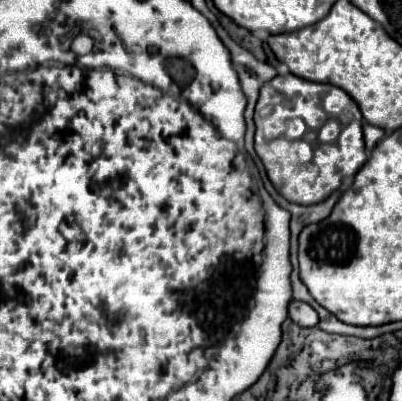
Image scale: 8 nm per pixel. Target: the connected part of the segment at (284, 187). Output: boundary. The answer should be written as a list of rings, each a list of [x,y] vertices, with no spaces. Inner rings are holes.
[[[291,73],[277,75],[261,87],[261,97],[255,107],[255,125],[255,151],[261,157],[271,183],[287,201],[299,205],[315,205],[325,201],[333,191],[339,189],[343,177],[355,175],[367,159],[357,103],[335,85],[305,81]],[[279,137],[285,137],[281,139],[281,145],[275,143],[279,141]]]

